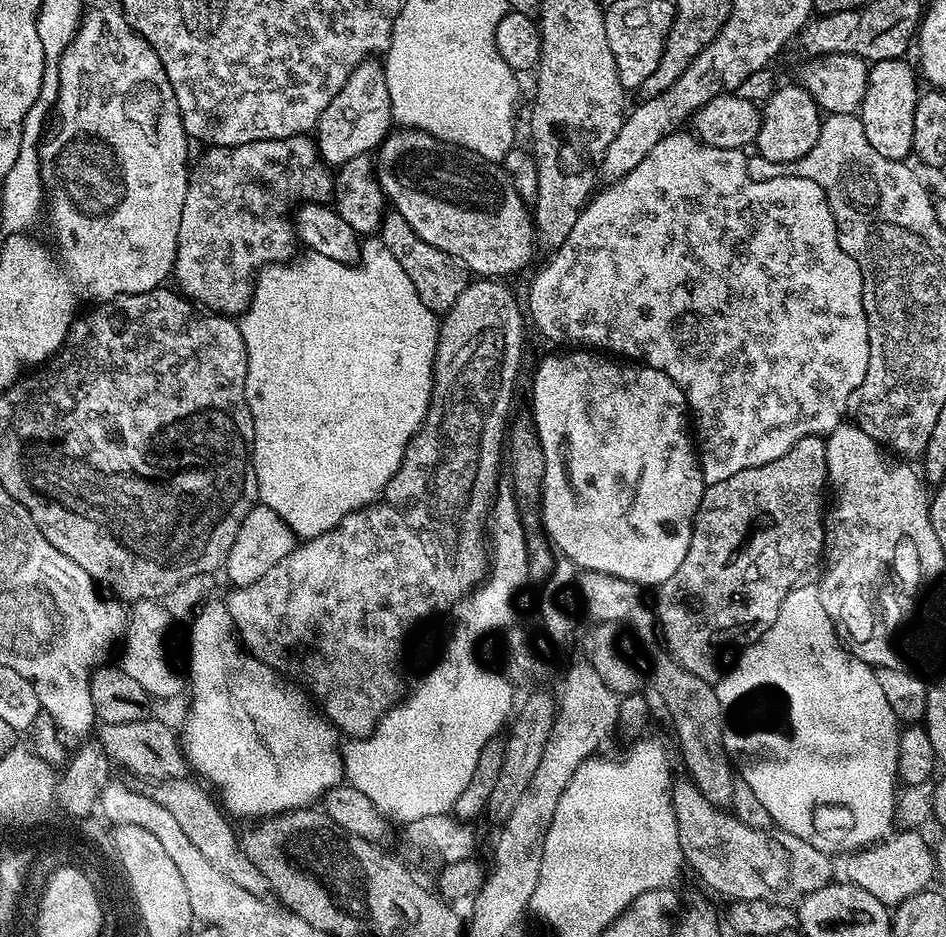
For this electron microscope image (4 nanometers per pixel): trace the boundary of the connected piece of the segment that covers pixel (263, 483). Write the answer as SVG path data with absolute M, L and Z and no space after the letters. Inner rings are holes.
M368 238L361 243L360 258L356 263L343 264L334 258L322 258L322 254L316 252L316 260L312 260L312 264L308 263L308 272L320 272L324 300L312 300L312 304L284 304L284 300L280 300L280 308L292 308L292 312L280 312L280 316L288 316L288 320L280 320L280 324L272 324L272 316L268 316L268 332L272 332L272 328L276 328L276 332L272 332L272 336L260 336L260 344L255 344L256 336L252 336L252 361L248 363L247 382L248 401L252 400L252 412L256 412L256 435L252 443L256 491L263 494L263 503L276 512L300 538L311 538L338 526L351 512L375 504L383 496L385 486L402 462L406 446L428 413L428 404L432 400L432 367L436 362L436 347L440 341L437 313L431 312L422 302L409 275L402 270L390 250L384 248L380 238ZM268 340L284 340L288 348L276 348L276 344L268 348Z

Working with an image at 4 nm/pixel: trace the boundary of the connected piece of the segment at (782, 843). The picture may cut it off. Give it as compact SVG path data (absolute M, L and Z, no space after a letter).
M692 782L675 783L672 789L672 809L678 826L681 855L685 863L712 890L728 896L730 900L770 901L785 906L797 903L800 898L831 883L834 866L831 855L820 851L802 838L777 828L750 828L736 817L726 814L719 805L710 802Z

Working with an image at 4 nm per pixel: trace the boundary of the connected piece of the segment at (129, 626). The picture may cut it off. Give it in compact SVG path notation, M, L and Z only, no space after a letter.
M159 599L137 600L131 605L126 616L126 623L122 633L124 653L118 659L118 665L126 674L130 674L148 695L157 700L172 700L180 691L185 691L186 680L172 669L168 661L168 652L164 643L168 640L168 631L174 628L174 622L166 610L166 606Z

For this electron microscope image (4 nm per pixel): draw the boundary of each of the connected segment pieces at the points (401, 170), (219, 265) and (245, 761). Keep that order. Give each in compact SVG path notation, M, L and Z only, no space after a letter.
M400 126L390 131L376 148L374 177L384 192L385 201L402 214L414 234L459 260L469 273L480 278L508 278L504 276L522 271L531 262L536 244L534 216L499 163L484 160L456 144L446 144L429 132Z
M308 134L291 136L290 138L282 138L281 140L250 142L249 144L234 146L233 148L212 146L205 152L208 153L206 153L197 164L195 161L194 167L191 169L188 177L188 185L186 186L186 202L182 202L182 226L178 226L178 250L176 251L176 266L174 269L174 281L176 280L177 284L175 284L175 287L179 289L187 299L195 302L197 305L205 304L205 306L208 307L205 309L211 310L213 313L223 314L229 318L236 318L247 310L248 304L251 302L253 281L258 271L268 264L291 261L294 256L292 251L298 248L294 224L288 212L288 203L290 203L291 200L296 200L295 202L327 201L329 197L333 195L334 176L330 171L329 165L320 159L320 155L316 149L315 139Z
M212 598L201 604L190 621L190 627L192 629L188 632L188 652L192 657L188 660L188 672L186 671L186 676L190 681L190 692L192 688L192 705L189 706L188 717L184 720L184 732L182 730L184 756L190 765L191 771L193 773L197 772L197 774L195 773L197 777L205 776L205 778L200 778L203 778L215 789L219 799L222 801L223 807L233 817L254 816L250 818L263 818L277 816L280 813L294 811L296 809L307 809L309 806L315 805L332 787L339 785L345 779L341 733L333 727L327 716L317 711L313 701L295 683L289 682L280 672L268 664L264 664L260 659L254 658L246 651L244 645L240 643L239 636L236 634L234 618L230 618L230 610L227 603L223 599L216 599Z

